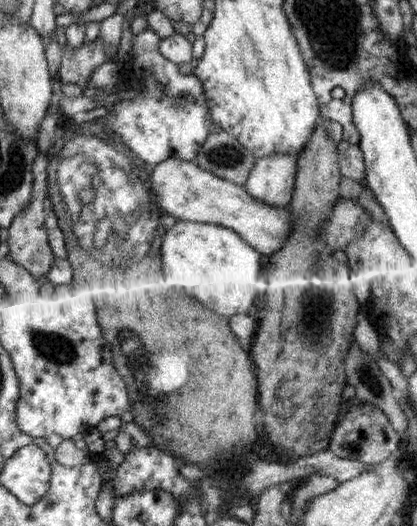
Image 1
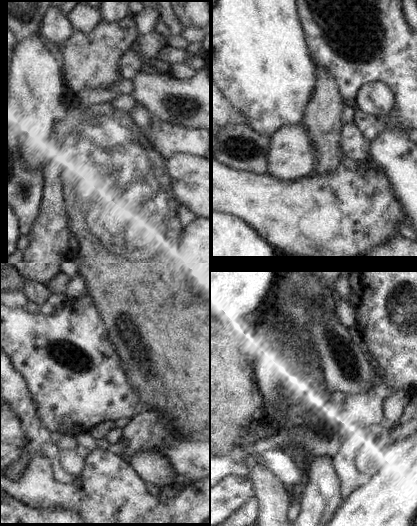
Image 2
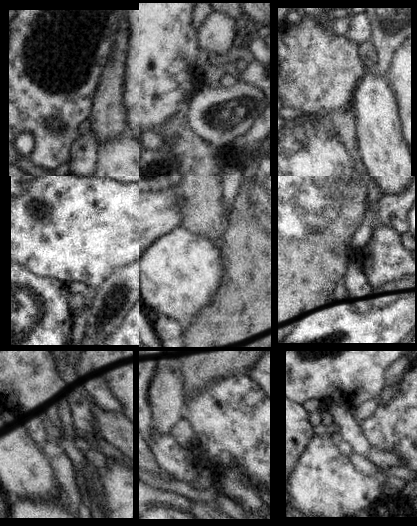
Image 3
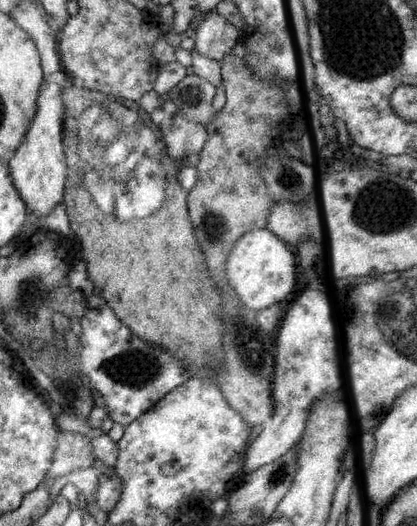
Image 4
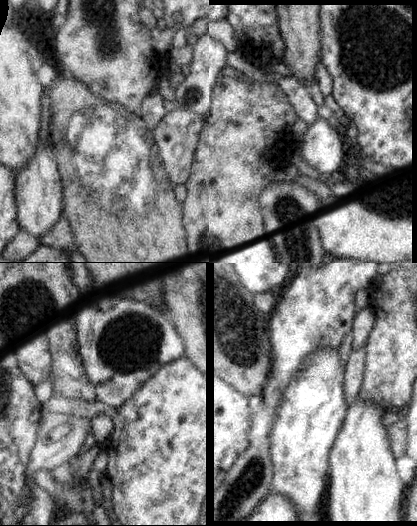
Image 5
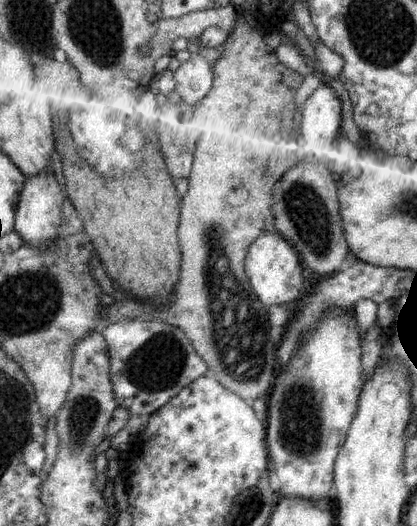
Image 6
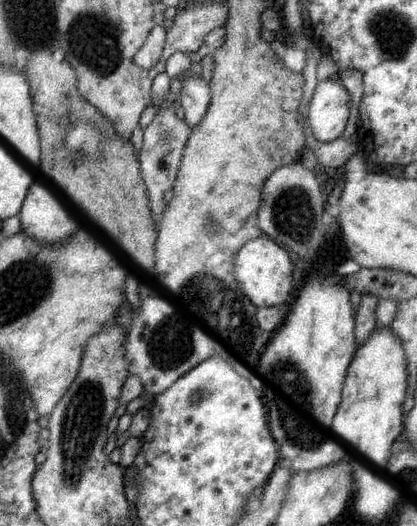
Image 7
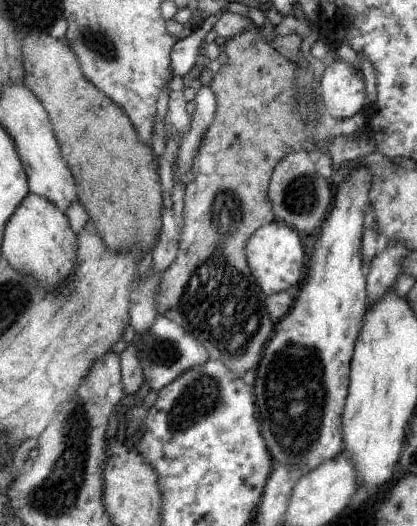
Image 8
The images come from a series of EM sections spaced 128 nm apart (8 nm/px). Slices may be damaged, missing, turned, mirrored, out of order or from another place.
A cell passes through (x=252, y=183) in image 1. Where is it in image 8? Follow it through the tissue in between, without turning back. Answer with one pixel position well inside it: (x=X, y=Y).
(x=342, y=91)

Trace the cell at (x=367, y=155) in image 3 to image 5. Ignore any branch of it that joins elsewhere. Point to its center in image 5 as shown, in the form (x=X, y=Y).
(x=39, y=198)

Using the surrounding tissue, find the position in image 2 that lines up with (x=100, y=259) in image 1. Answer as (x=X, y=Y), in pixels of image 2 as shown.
(x=116, y=262)

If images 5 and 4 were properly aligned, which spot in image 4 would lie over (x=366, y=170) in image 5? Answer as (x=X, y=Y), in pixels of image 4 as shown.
(x=352, y=149)

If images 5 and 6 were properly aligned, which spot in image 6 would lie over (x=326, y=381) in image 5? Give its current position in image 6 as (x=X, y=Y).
(x=331, y=398)

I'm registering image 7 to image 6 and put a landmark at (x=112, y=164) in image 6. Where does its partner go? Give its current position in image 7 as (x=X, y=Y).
(x=91, y=179)

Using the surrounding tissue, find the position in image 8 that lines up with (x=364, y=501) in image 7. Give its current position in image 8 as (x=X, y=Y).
(x=351, y=516)

